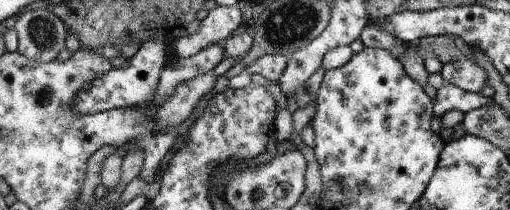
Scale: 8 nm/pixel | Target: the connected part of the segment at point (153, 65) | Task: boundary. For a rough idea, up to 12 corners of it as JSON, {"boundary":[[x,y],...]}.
{"boundary":[[165,44],[138,48],[73,101],[77,113],[136,109],[155,100]]}

